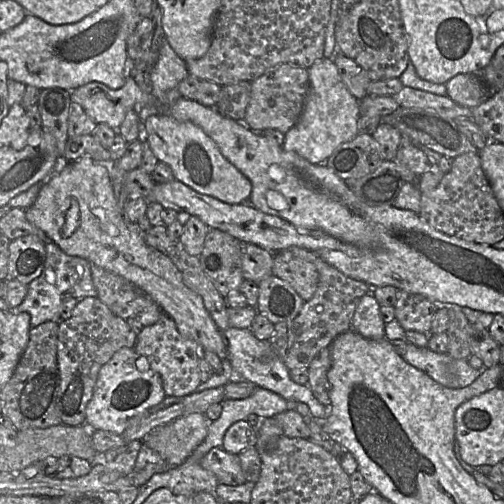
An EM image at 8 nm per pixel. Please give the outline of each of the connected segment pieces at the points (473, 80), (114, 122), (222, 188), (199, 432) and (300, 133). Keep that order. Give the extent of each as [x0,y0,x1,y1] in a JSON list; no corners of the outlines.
[[445,74,491,109],[71,76,155,130],[142,113,252,204],[142,413,210,467],[281,57,360,164]]

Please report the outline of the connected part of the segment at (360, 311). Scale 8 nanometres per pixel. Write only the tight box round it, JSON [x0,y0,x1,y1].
[352,291,385,340]

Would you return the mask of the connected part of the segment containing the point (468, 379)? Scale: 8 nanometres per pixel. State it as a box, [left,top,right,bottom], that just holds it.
[402,343,486,389]

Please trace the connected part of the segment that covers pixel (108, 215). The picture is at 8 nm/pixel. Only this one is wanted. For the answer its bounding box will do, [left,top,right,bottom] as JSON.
[25,156,227,360]

